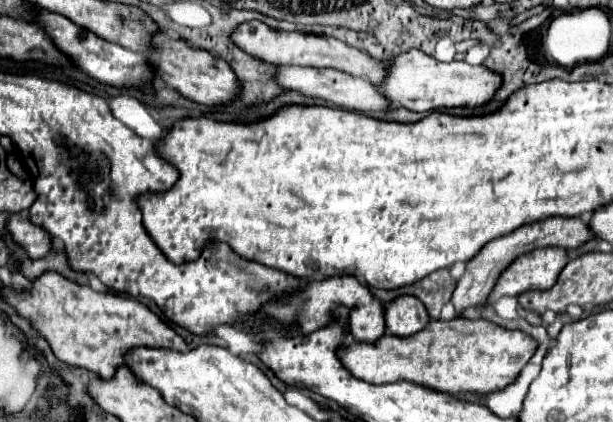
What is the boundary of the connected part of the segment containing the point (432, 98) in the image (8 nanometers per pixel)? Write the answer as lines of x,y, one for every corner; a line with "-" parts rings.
411,49
407,53
397,55
389,65
389,75
383,81
383,95
395,103
395,107
407,107
411,111
429,113
439,109
477,109
487,105
497,89
501,87
503,79
499,73
479,65
473,67
463,61
441,63
419,49

